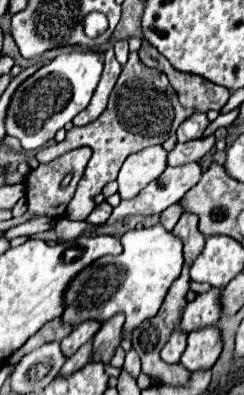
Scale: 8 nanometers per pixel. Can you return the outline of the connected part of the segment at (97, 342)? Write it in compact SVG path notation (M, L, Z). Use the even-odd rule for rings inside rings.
M118 313L118 317L112 317L110 321L102 323L102 327L98 329L98 333L92 339L92 361L102 361L102 363L110 363L116 347L120 345L122 339L122 313Z

